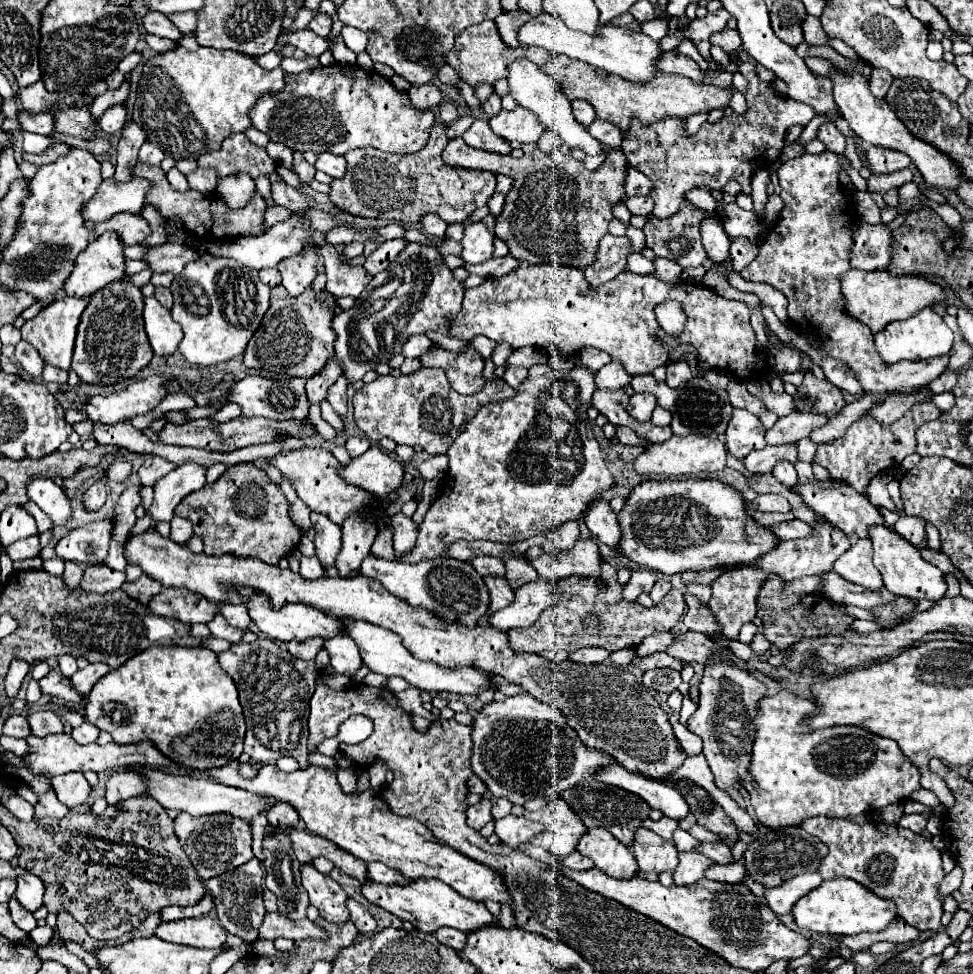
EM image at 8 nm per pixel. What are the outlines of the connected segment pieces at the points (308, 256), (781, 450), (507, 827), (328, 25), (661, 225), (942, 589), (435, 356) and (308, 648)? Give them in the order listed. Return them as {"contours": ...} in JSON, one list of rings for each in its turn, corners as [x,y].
{"contours":[[[[314,246],[304,248],[298,256],[288,258],[278,264],[278,272],[282,274],[282,286],[290,296],[300,296],[316,276],[316,260],[318,250]]],[[[792,444],[790,446],[766,446],[764,450],[754,450],[744,458],[748,472],[772,472],[778,460],[788,460],[790,464],[796,464],[800,460],[798,448]]],[[[508,816],[502,820],[496,820],[496,834],[502,844],[510,848],[518,848],[520,844],[526,844],[530,838],[538,836],[542,832],[542,824],[526,820],[524,816]]],[[[318,14],[310,24],[308,24],[308,30],[312,30],[314,34],[322,36],[322,38],[328,38],[330,30],[332,30],[332,18],[326,16],[326,14]]],[[[682,206],[674,216],[666,218],[666,220],[658,220],[656,216],[648,216],[646,226],[644,226],[646,246],[652,248],[656,252],[656,256],[674,260],[682,268],[700,266],[706,260],[706,252],[704,252],[704,246],[702,246],[702,236],[700,236],[700,222],[706,216],[710,216],[710,212],[698,210],[698,208],[692,208],[692,206]]],[[[874,526],[870,528],[870,540],[874,544],[874,566],[880,570],[884,578],[884,586],[896,594],[906,596],[912,600],[934,600],[938,602],[946,594],[946,580],[942,570],[922,560],[920,550],[912,546],[908,540],[904,540],[900,534],[888,530],[886,526]]],[[[468,344],[462,352],[450,352],[434,346],[430,352],[426,352],[426,356],[420,356],[420,362],[422,366],[442,368],[448,374],[450,386],[460,394],[474,394],[486,382],[482,376],[484,360],[480,352],[472,348],[472,344]]],[[[314,636],[312,640],[288,642],[288,652],[296,658],[302,658],[302,660],[314,660],[322,646],[324,646],[324,640],[320,636]]]]}

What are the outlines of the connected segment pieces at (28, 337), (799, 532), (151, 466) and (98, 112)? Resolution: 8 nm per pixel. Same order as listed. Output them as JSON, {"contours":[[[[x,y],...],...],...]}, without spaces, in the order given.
{"contours":[[[[66,296],[60,302],[52,302],[36,318],[28,320],[22,326],[22,340],[32,344],[48,364],[68,370],[70,368],[70,360],[72,360],[72,352],[74,352],[76,326],[80,322],[80,316],[82,316],[82,310],[86,308],[86,304],[88,304],[86,296],[84,298],[70,298],[70,296]]],[[[790,520],[790,522],[782,522],[782,524],[772,524],[772,526],[768,526],[768,530],[780,542],[786,542],[786,540],[792,540],[792,538],[808,536],[808,532],[812,532],[812,526],[802,522],[802,520]]],[[[146,456],[142,468],[138,470],[138,476],[140,476],[140,482],[144,486],[154,486],[162,476],[166,476],[168,472],[172,472],[176,468],[176,464],[168,462],[166,458],[160,458],[160,456]]],[[[124,82],[122,86],[120,86],[120,90],[108,90],[106,94],[102,94],[102,96],[98,96],[98,98],[94,98],[94,102],[90,104],[90,114],[98,120],[110,106],[114,106],[114,104],[122,104],[126,98],[128,98],[128,90],[130,90],[130,84],[128,82]]]]}

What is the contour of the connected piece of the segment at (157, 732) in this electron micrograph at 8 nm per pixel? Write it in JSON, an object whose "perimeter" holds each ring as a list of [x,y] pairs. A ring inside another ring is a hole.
{"perimeter":[[[154,646],[130,658],[116,672],[106,674],[94,684],[86,702],[86,718],[96,728],[108,732],[116,744],[154,744],[166,758],[188,770],[210,770],[226,766],[242,754],[244,716],[238,692],[230,676],[220,668],[218,658],[208,648],[162,648]]]}

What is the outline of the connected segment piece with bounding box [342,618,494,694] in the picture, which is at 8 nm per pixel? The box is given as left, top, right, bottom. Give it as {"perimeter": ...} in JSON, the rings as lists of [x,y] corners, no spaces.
{"perimeter":[[[344,618],[342,624],[346,624],[346,636],[350,636],[360,650],[362,662],[378,674],[384,676],[400,676],[404,678],[410,686],[416,686],[426,692],[456,692],[456,694],[478,694],[488,688],[492,688],[492,676],[476,670],[476,668],[442,668],[436,662],[422,662],[416,660],[402,644],[402,640],[394,634],[388,632],[380,626],[374,626],[364,620],[354,620],[354,618]]]}

